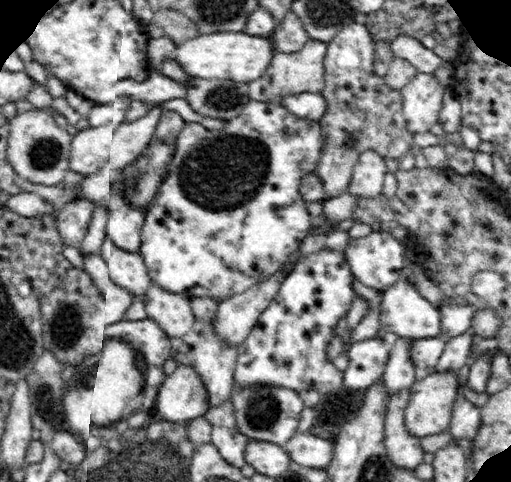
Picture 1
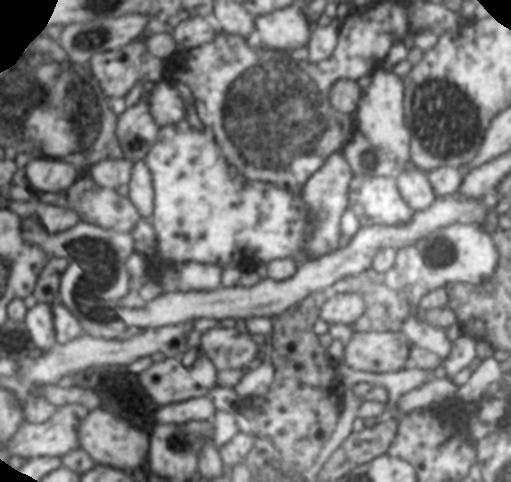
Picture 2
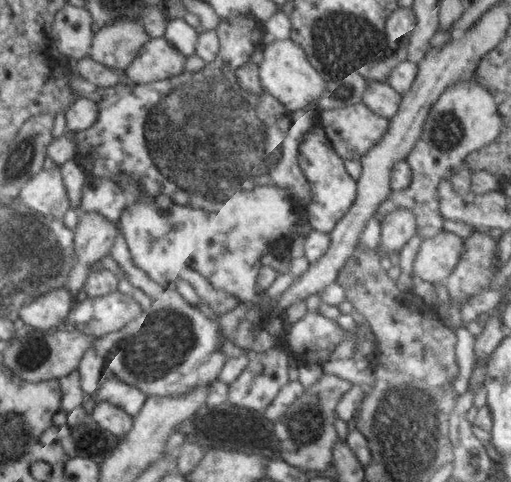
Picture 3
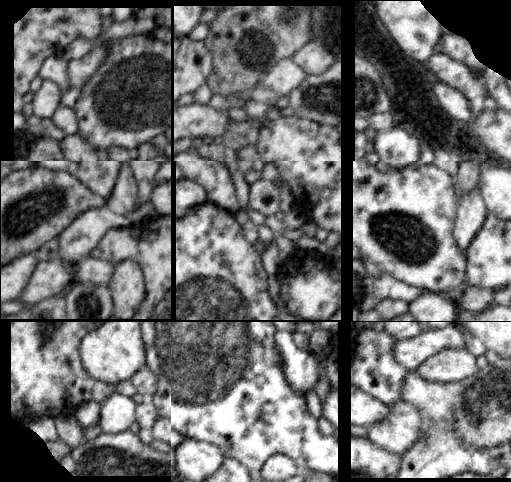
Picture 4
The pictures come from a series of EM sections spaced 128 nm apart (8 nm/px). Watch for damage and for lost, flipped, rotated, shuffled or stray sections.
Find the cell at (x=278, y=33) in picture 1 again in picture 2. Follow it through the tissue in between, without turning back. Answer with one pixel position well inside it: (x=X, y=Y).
(x=415, y=189)

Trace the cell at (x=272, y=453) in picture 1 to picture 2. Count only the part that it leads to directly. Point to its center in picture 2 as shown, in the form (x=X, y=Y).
(x=39, y=321)

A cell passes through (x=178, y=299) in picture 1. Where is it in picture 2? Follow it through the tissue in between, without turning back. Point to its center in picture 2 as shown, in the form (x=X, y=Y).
(x=108, y=174)

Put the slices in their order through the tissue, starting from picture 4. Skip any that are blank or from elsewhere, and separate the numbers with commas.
4, 3, 2, 1

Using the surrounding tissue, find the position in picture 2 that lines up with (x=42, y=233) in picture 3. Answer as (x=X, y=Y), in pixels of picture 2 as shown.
(x=84, y=101)

